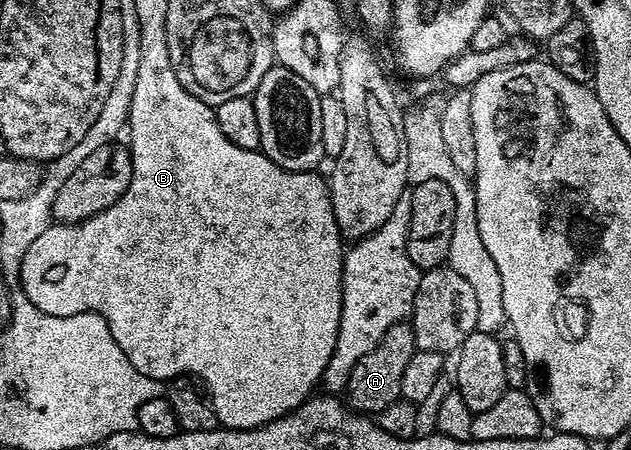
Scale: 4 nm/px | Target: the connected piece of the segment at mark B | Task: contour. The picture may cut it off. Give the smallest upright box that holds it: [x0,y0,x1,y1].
[19,28,346,430]

